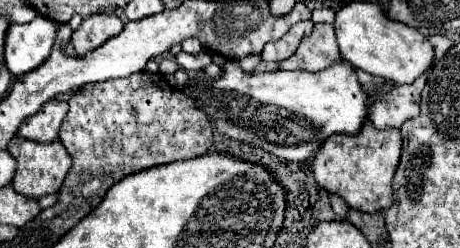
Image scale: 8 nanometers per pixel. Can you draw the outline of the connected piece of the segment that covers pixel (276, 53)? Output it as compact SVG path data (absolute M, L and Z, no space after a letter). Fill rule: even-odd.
M299 21L299 23L295 23L281 39L271 41L271 43L265 45L265 49L261 53L261 59L279 63L279 61L291 57L295 53L295 49L297 49L301 37L311 33L311 29L313 29L313 21Z

